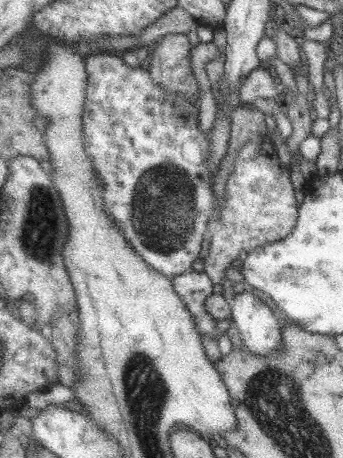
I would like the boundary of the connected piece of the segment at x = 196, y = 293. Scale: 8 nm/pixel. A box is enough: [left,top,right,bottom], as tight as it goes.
[171,269,217,340]

